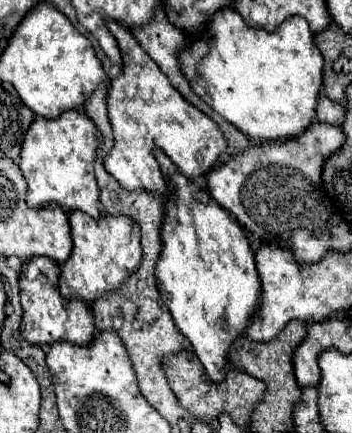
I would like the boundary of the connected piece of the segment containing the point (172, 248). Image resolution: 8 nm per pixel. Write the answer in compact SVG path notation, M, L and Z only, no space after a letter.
M160 149L154 151L154 157L170 191L162 207L162 249L156 263L158 289L176 327L190 341L206 373L214 381L220 381L234 337L246 331L260 303L260 279L254 251L240 223L232 219L208 191L196 187L188 177L182 177L178 167Z

